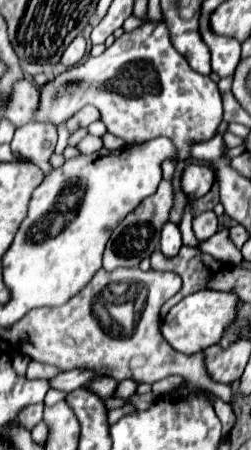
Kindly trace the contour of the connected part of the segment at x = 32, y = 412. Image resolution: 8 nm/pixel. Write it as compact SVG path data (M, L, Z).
M34 404L34 406L26 408L26 412L22 412L22 416L18 420L20 426L26 430L32 430L42 420L42 410L44 410L44 404Z

